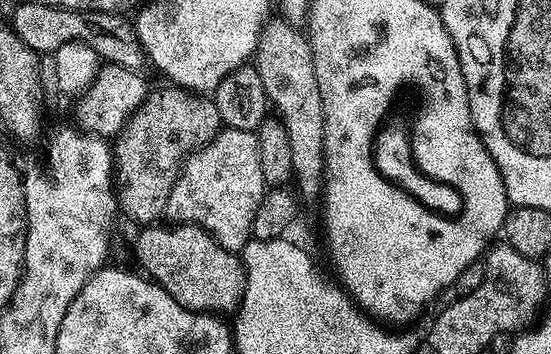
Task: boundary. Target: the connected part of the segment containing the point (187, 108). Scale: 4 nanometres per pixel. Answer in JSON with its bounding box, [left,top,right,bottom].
[114,87,222,227]

